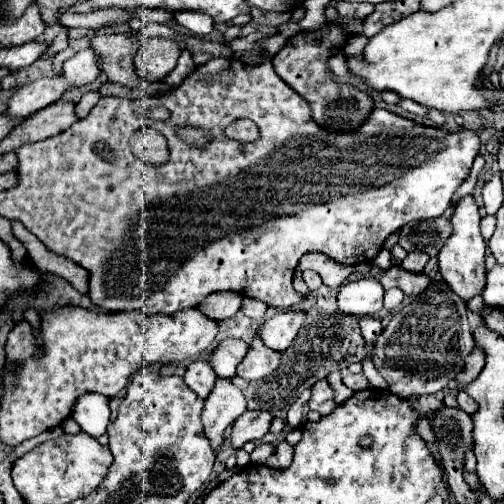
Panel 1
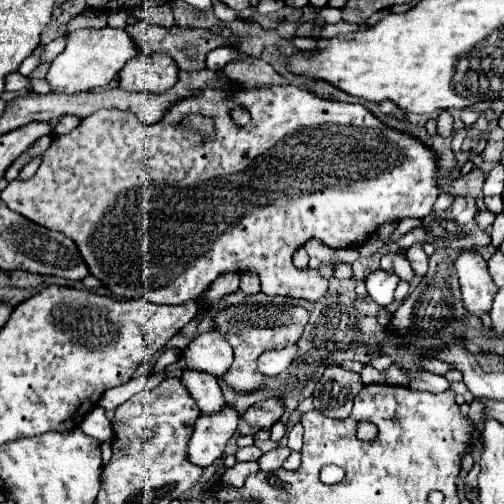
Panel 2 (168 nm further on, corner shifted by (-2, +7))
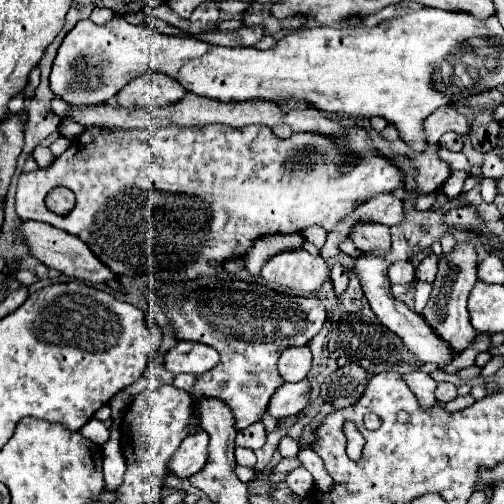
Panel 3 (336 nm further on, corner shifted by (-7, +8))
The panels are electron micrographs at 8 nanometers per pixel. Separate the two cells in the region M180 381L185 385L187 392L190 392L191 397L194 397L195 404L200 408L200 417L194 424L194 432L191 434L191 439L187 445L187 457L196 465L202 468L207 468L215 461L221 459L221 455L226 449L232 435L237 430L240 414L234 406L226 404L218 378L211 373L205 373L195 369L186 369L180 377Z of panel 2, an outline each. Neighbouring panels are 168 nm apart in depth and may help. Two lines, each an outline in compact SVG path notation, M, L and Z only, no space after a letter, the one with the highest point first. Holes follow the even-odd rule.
M186 369L180 381L185 385L187 392L190 392L191 397L194 397L201 414L217 413L226 404L218 378L211 373Z
M223 405L213 414L200 414L187 445L187 457L196 465L207 468L221 459L232 435L237 430L240 414L234 406Z

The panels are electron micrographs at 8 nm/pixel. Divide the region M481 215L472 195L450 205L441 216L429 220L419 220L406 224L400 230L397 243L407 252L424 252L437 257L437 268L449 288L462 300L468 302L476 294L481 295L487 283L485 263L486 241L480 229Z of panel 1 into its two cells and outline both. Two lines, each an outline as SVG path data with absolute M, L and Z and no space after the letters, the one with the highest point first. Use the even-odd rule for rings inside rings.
M472 195L460 199L454 205L454 209L455 212L451 218L453 232L438 253L437 268L448 287L452 288L452 291L456 292L456 295L460 296L462 300L468 302L476 294L481 295L486 288L487 271L484 260L487 243L482 237L480 229L481 215Z
M450 205L441 216L406 224L400 229L397 244L407 253L419 251L438 257L438 253L452 235L451 218L454 212L454 205Z

